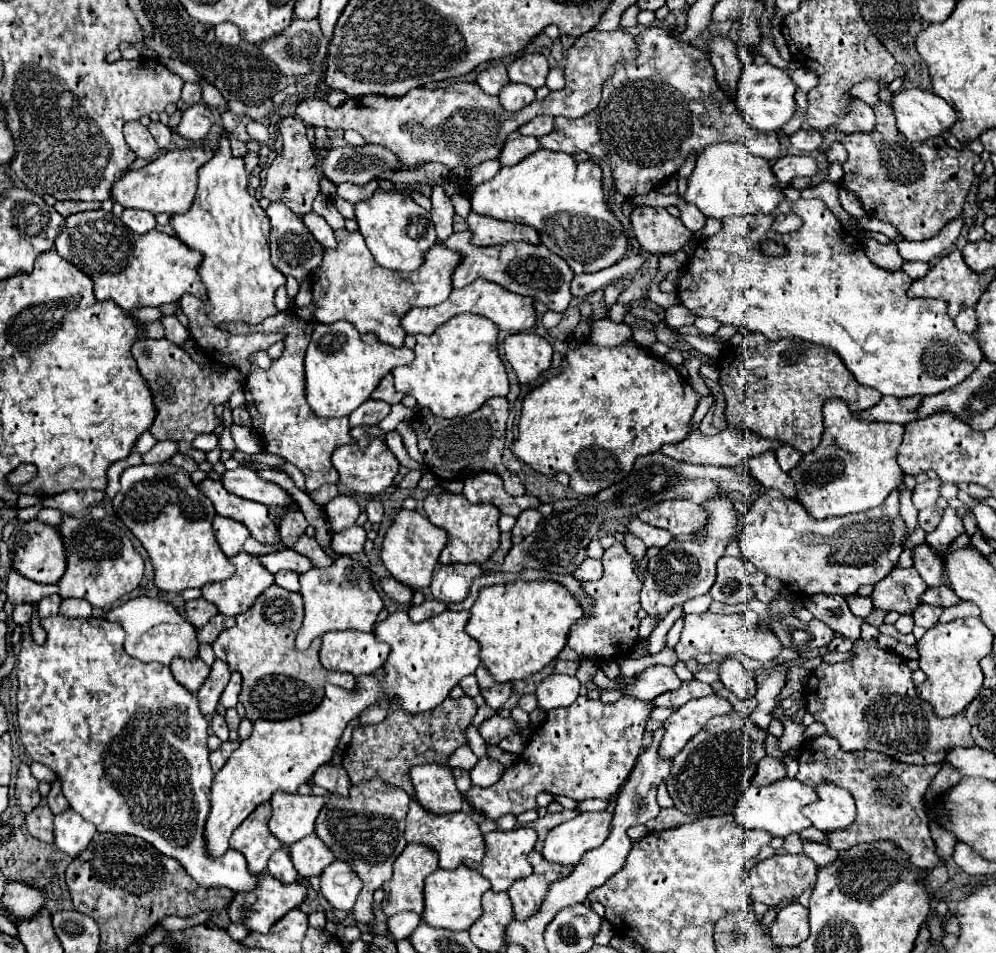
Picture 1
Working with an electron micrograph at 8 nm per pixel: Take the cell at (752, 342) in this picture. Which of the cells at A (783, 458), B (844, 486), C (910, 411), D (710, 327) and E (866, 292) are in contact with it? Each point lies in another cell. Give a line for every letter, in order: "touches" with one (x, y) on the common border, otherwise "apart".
A: touches (795, 448)
B: touches (823, 418)
C: touches (871, 406)
D: apart
E: touches (823, 346)

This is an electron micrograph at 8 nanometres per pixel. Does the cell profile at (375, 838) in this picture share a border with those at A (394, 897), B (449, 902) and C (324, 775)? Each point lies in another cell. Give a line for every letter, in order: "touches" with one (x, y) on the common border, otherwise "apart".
A: touches (393, 864)
B: apart
C: touches (341, 794)

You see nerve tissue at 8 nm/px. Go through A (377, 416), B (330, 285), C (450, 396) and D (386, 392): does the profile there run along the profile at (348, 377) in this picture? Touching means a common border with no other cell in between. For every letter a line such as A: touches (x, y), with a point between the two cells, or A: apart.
A: touches (358, 407)
B: touches (363, 333)
C: touches (404, 364)
D: touches (378, 384)

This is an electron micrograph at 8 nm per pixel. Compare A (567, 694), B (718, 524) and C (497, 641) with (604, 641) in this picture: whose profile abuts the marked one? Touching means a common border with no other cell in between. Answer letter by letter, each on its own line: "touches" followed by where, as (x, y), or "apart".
A: apart
B: touches (639, 595)
C: touches (573, 626)

